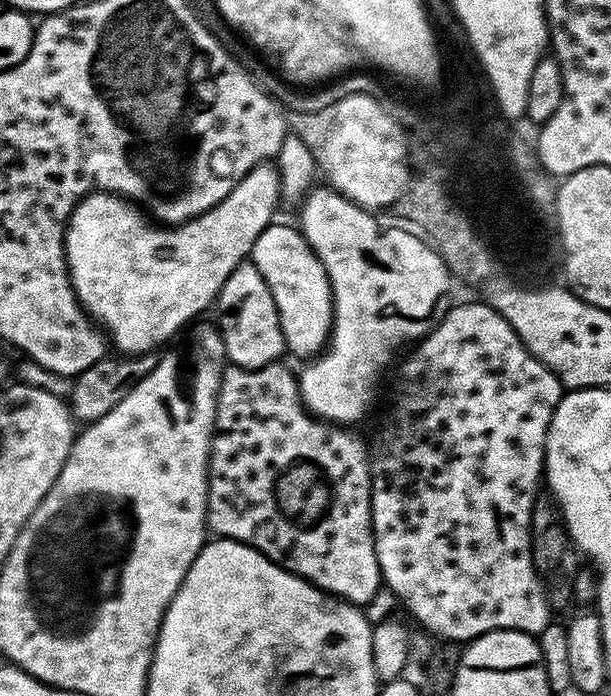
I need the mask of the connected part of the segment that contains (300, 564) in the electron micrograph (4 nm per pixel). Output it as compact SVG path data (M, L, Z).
M284 362L267 364L261 368L243 368L237 364L229 363L225 367L224 373L220 375L220 389L216 395L216 427L212 433L212 445L210 446L210 454L208 455L208 528L211 529L217 537L226 540L237 540L243 544L248 544L251 548L257 548L266 558L270 558L278 566L282 566L287 572L292 572L295 576L301 576L304 580L309 580L314 586L318 586L323 592L328 592L331 596L338 596L342 600L347 600L350 604L357 606L366 606L374 598L374 594L381 591L382 581L380 578L380 567L378 566L378 558L376 557L376 547L374 546L374 538L372 537L372 466L370 463L370 448L360 436L352 433L353 429L348 426L337 426L331 422L325 422L312 415L304 402L300 398L300 382L295 371L284 365Z

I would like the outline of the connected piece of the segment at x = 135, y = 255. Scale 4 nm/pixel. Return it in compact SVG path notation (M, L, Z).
M268 162L260 164L257 168L251 168L246 174L246 178L242 178L242 182L238 182L238 186L234 186L234 190L230 190L230 194L226 194L226 198L222 198L222 202L218 202L210 210L206 210L186 222L171 226L161 226L159 223L153 222L133 201L126 200L123 196L116 196L112 192L91 192L89 196L84 196L76 204L76 208L68 220L68 228L64 231L64 253L66 254L72 289L84 311L103 329L111 347L113 344L116 347L113 349L117 353L125 356L143 356L155 353L157 351L155 348L159 344L166 343L183 324L190 323L203 308L211 309L215 305L216 298L220 295L226 278L230 278L230 274L234 274L234 270L239 264L245 263L251 257L254 242L258 242L258 234L262 234L262 230L266 230L268 225L277 219L276 207L281 206L281 204L280 174Z

